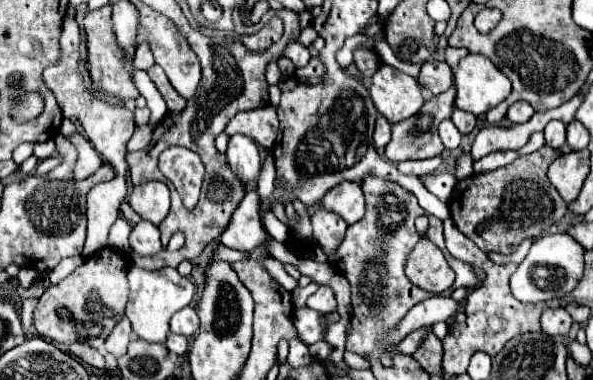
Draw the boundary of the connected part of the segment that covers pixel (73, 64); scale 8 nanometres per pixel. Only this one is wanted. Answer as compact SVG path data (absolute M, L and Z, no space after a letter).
M65 17L63 21L63 29L61 29L61 59L57 65L51 65L43 71L43 79L45 85L53 91L53 95L57 97L57 103L63 111L63 117L77 117L79 123L85 129L85 135L89 137L89 141L93 143L93 147L97 149L97 153L113 165L113 169L117 173L127 173L127 163L125 163L125 145L133 135L135 123L133 123L133 113L125 107L111 107L109 103L101 101L101 99L93 99L91 91L87 87L83 87L81 83L81 75L79 75L79 27L77 21L73 17Z

